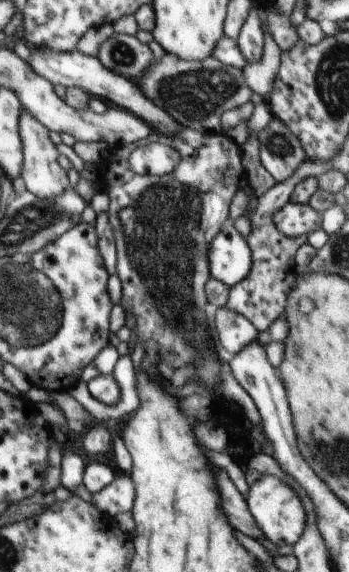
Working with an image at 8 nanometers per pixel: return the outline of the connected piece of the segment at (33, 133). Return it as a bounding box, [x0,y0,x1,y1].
[19,108,71,198]

